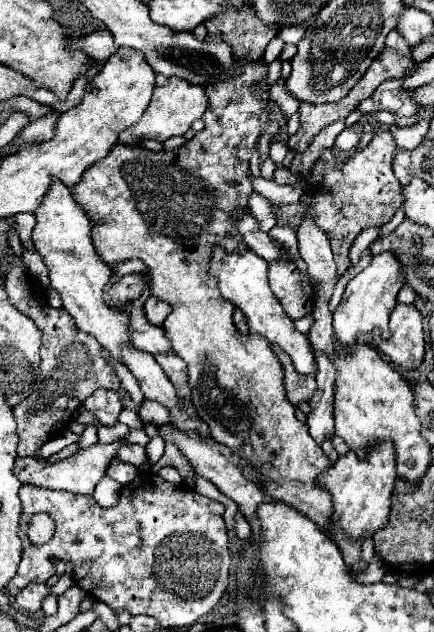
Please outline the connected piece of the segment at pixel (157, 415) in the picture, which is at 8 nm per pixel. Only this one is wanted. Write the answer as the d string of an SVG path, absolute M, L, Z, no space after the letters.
M144 401L144 405L140 405L140 411L138 411L140 419L146 423L146 421L152 421L156 427L162 425L162 423L172 423L172 415L170 411L162 405L162 403L156 403L156 401Z

